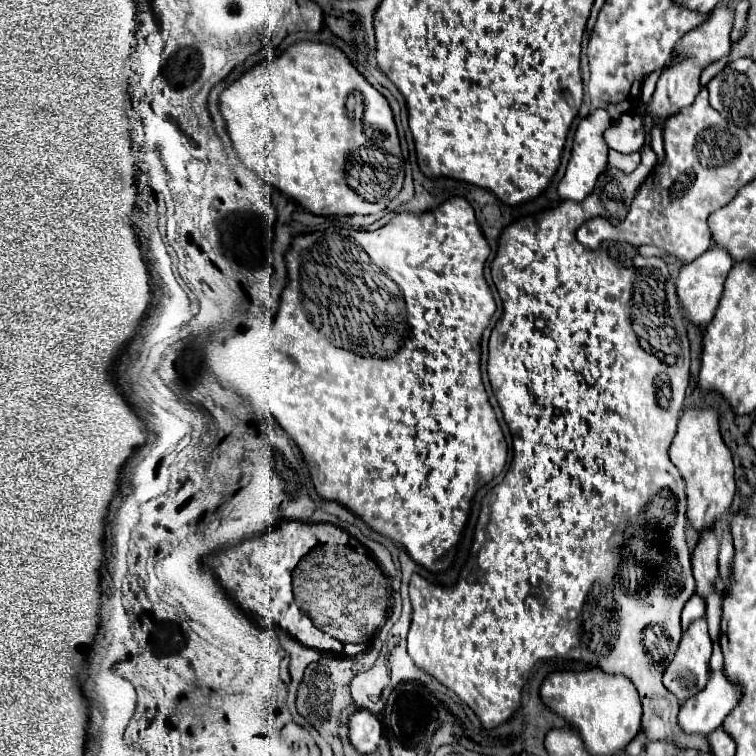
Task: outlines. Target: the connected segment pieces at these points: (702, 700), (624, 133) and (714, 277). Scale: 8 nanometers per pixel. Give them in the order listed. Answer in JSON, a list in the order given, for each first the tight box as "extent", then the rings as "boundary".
[{"extent":[680,642,744,736],"boundary":[[[716,642],[714,644],[714,654],[710,658],[710,682],[708,686],[696,694],[694,698],[688,698],[680,710],[680,726],[686,730],[686,732],[700,732],[704,736],[708,736],[712,730],[716,730],[718,726],[722,726],[724,718],[730,714],[730,710],[740,702],[744,694],[744,688],[740,682],[736,680],[730,680],[728,674],[724,672],[724,658],[722,658],[722,650],[720,650],[720,644]]]},{"extent":[604,114,644,154],"boundary":[[[624,114],[624,118],[620,118],[616,126],[610,126],[604,132],[604,138],[606,138],[606,144],[616,152],[622,152],[622,154],[640,152],[644,144],[644,126],[640,116]]]},{"extent":[676,244,734,326],"boundary":[[[716,244],[710,246],[700,258],[682,266],[680,276],[676,280],[676,292],[678,292],[680,304],[686,310],[690,322],[694,322],[698,326],[706,326],[712,320],[712,316],[718,308],[718,302],[720,302],[720,296],[722,296],[724,280],[726,280],[728,272],[732,270],[732,266],[734,266],[734,262],[732,262],[732,256],[728,254],[728,250],[722,250]]]}]

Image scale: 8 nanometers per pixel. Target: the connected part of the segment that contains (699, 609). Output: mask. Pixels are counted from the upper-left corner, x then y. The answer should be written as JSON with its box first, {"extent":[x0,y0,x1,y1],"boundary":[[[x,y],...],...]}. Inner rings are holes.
{"extent":[682,594,706,626],"boundary":[[[692,594],[682,610],[682,626],[688,626],[688,622],[692,622],[692,618],[704,616],[704,610],[706,610],[706,600],[698,594]]]}

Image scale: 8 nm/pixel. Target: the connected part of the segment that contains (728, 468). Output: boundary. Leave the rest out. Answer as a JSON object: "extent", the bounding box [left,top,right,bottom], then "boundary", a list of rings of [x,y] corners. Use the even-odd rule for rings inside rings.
{"extent":[668,406,736,532],"boundary":[[[686,406],[682,410],[678,420],[678,430],[668,450],[668,456],[686,482],[688,520],[696,532],[712,526],[718,516],[730,512],[736,480],[734,480],[732,454],[720,434],[716,406],[702,406],[702,408]]]}

